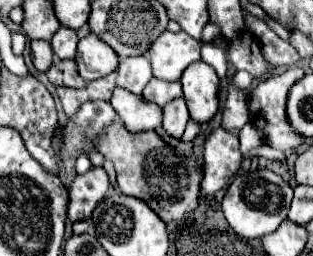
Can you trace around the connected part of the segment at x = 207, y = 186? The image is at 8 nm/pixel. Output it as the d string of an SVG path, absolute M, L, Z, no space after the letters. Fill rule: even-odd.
M215 130L203 150L205 162L205 178L201 182L201 190L205 196L213 196L225 184L229 184L231 176L241 166L241 152L239 152L239 134L227 134L227 130Z

